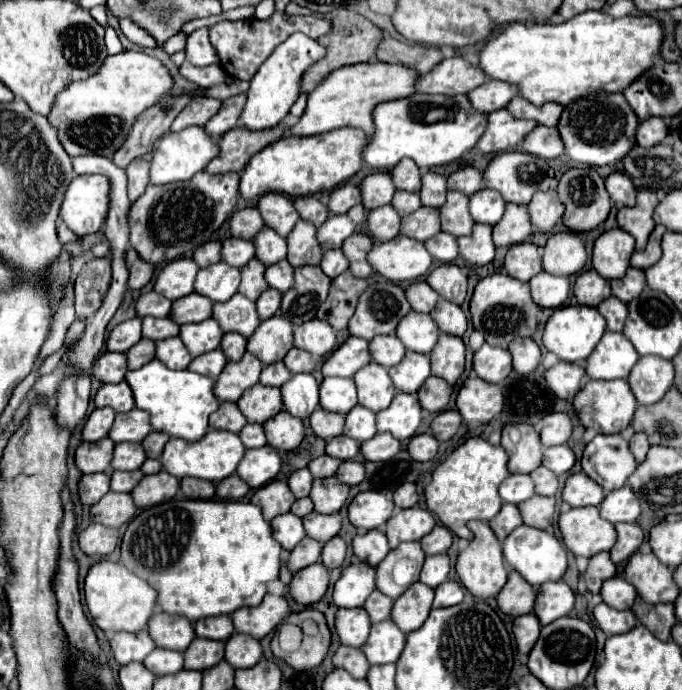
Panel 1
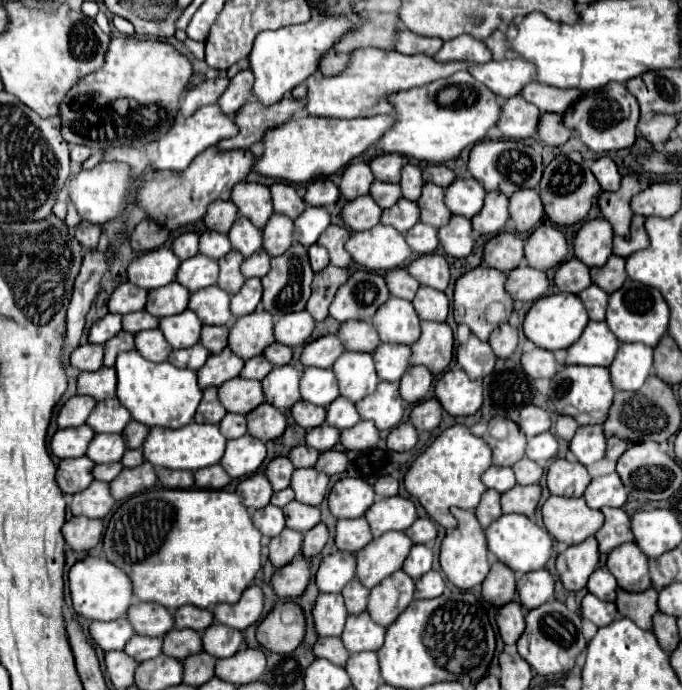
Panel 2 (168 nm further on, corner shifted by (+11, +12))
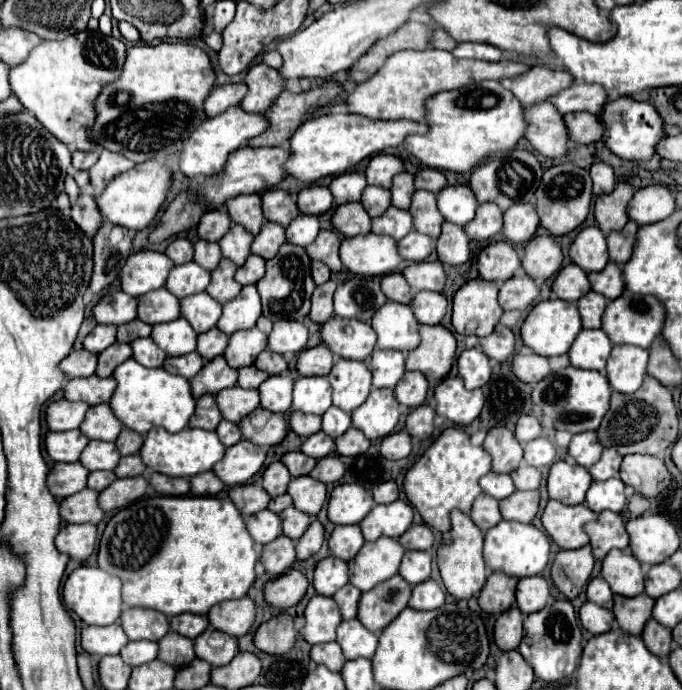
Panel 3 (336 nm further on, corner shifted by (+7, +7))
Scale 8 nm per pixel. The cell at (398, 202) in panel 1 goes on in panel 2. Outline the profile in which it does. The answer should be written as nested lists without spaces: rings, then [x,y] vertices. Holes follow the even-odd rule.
[[[374,182],[370,188],[370,194],[380,208],[390,208],[392,204],[396,204],[402,198],[400,186],[388,184],[388,182]]]

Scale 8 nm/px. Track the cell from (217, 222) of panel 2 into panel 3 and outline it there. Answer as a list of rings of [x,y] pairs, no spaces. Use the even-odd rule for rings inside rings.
[[[206,211],[198,223],[198,237],[204,241],[220,241],[230,229],[230,217],[220,211]]]

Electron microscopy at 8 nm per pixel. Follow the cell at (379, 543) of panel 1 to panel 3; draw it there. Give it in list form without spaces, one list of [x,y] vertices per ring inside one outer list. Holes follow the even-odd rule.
[[[358,525],[336,527],[330,535],[330,541],[328,541],[330,555],[344,559],[344,561],[350,561],[360,551],[362,545],[364,545],[364,537],[362,537]]]

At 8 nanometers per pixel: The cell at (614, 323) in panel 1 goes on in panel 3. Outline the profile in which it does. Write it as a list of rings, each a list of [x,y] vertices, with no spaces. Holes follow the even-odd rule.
[[[596,291],[586,293],[578,301],[578,311],[580,311],[580,317],[582,317],[582,327],[584,329],[600,329],[604,307],[606,307],[606,299],[600,293],[596,293]]]

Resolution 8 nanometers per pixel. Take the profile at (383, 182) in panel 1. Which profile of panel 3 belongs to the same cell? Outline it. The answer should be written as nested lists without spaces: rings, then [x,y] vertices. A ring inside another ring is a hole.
[[[344,173],[344,175],[334,177],[330,183],[332,197],[338,205],[350,203],[350,201],[360,201],[364,187],[366,187],[364,173]]]

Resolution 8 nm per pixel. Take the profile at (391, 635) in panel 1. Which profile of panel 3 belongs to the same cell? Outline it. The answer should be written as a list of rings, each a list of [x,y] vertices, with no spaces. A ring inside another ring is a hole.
[[[358,619],[342,621],[336,631],[336,643],[342,647],[346,659],[370,659],[378,647],[378,635],[368,631]]]

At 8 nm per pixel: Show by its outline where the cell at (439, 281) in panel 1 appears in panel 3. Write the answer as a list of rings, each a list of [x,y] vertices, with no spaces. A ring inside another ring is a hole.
[[[410,263],[404,271],[402,271],[404,279],[408,281],[408,285],[412,287],[412,291],[442,291],[444,283],[446,283],[446,275],[442,265],[436,263]]]

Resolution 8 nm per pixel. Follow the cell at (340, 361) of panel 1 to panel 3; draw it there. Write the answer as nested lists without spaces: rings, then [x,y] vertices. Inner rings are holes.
[[[316,345],[312,349],[304,349],[298,355],[296,369],[304,377],[314,377],[314,375],[326,377],[326,373],[330,373],[332,365],[334,365],[334,355],[326,349],[326,345]]]

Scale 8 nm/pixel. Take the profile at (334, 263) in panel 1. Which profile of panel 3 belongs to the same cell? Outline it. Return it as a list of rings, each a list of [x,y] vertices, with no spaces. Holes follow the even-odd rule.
[[[314,261],[314,263],[312,263],[312,279],[314,279],[316,285],[326,283],[326,281],[330,279],[330,269],[328,269],[324,263]]]

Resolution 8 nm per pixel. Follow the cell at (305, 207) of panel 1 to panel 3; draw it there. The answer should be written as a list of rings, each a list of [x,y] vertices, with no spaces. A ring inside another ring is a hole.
[[[282,189],[266,191],[262,195],[262,209],[264,209],[264,219],[284,227],[288,227],[290,221],[298,215],[296,201]]]

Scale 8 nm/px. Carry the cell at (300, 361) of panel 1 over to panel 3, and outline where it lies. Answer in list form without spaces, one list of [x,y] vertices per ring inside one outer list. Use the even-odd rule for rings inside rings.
[[[268,349],[264,353],[260,353],[260,357],[256,357],[256,367],[264,369],[270,375],[284,375],[288,371],[288,363],[282,355],[278,353],[270,353]]]

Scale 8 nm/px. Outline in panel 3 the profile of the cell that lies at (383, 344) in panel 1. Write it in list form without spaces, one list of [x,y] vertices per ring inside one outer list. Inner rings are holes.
[[[336,315],[320,325],[320,337],[324,345],[342,359],[364,361],[376,347],[376,333],[368,323]]]

